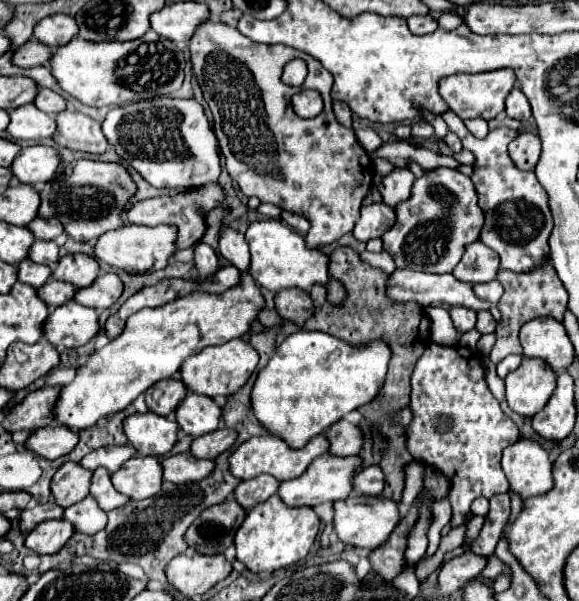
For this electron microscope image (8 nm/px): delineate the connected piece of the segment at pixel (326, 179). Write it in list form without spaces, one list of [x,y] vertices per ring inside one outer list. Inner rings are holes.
[[[205,22],[197,28],[195,36],[191,38],[191,62],[193,70],[197,74],[199,86],[203,90],[203,98],[211,108],[213,114],[213,130],[219,140],[221,154],[225,156],[225,168],[229,176],[239,184],[241,192],[245,196],[257,196],[261,202],[271,202],[283,210],[301,214],[309,220],[311,228],[307,232],[307,246],[317,248],[319,244],[329,244],[343,234],[351,232],[361,210],[363,198],[369,194],[373,186],[373,162],[369,160],[369,154],[361,148],[357,142],[355,130],[347,128],[337,122],[331,108],[331,84],[333,76],[325,72],[325,68],[313,60],[313,56],[283,46],[265,46],[257,44],[249,38],[245,38],[239,30],[227,26],[227,24],[215,24]],[[291,58],[301,58],[307,62],[307,78],[305,84],[299,88],[287,86],[281,82],[283,66]],[[305,88],[317,88],[323,96],[323,112],[317,114],[311,120],[297,118],[291,106],[291,96]]]

